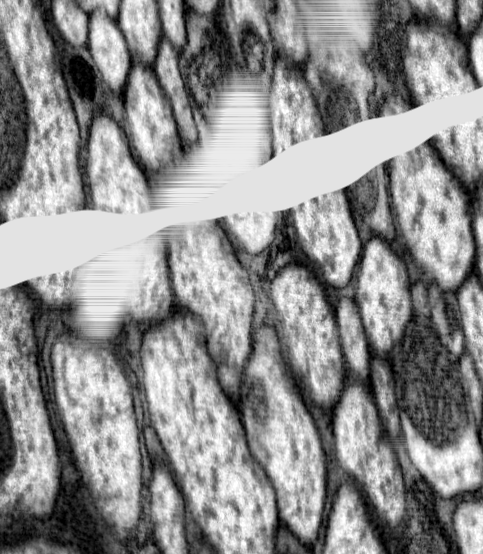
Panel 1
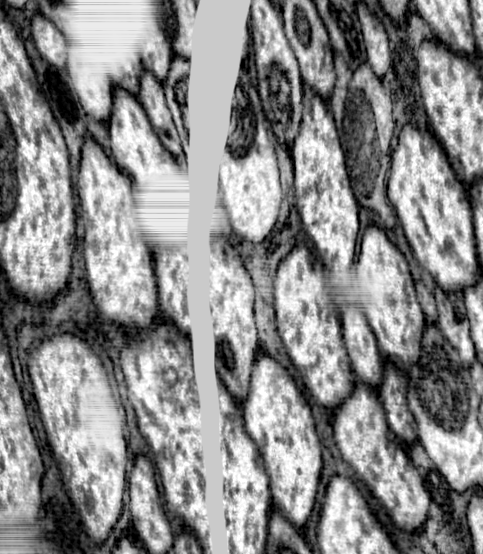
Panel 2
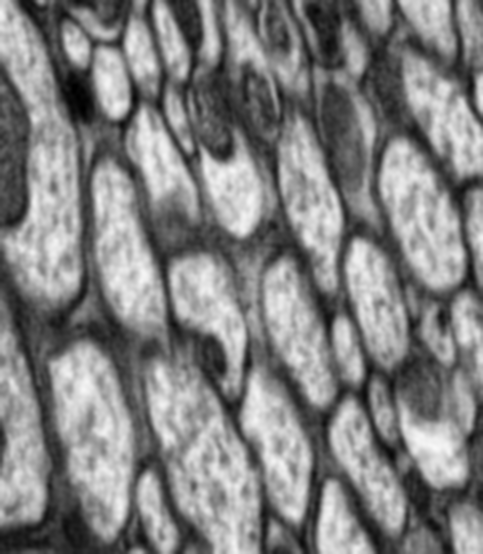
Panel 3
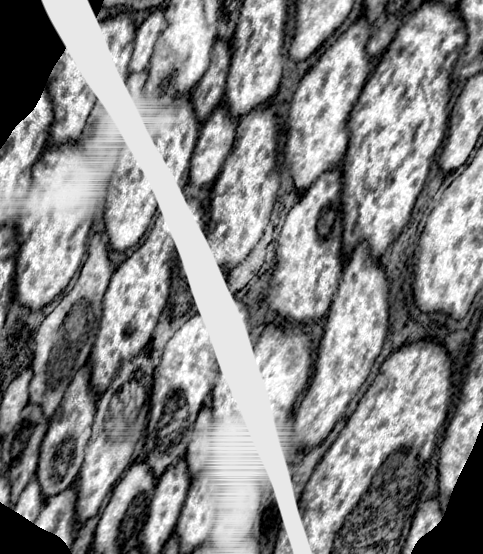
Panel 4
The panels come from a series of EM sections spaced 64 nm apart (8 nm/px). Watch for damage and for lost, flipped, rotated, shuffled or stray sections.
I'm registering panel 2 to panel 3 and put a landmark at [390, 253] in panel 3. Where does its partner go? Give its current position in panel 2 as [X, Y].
[399, 253]

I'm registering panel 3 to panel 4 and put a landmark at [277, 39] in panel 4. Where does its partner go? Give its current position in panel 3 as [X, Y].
[354, 485]

